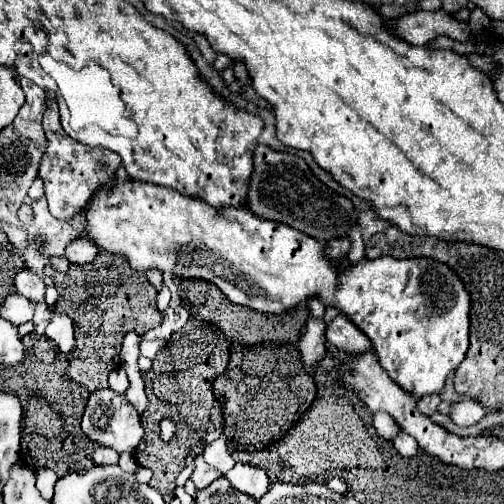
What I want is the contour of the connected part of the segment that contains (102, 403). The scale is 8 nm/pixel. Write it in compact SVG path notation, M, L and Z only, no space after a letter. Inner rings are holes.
M109 388L107 390L95 390L89 396L89 402L87 402L87 408L85 408L85 414L81 420L81 430L85 432L89 442L113 448L119 454L121 452L135 452L135 448L139 446L139 442L145 434L137 410L127 402L127 398L123 394L117 394Z

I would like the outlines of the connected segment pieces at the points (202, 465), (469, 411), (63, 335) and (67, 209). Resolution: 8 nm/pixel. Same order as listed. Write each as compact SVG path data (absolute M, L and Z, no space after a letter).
M199 456L199 458L195 460L195 472L193 472L193 476L191 476L195 488L197 488L197 490L203 490L203 488L207 488L207 486L209 486L213 480L217 480L217 478L221 478L221 472L217 472L215 468L211 468L211 466L203 460L203 456Z
M459 400L459 402L451 404L451 412L449 412L449 418L461 428L477 424L483 416L485 416L483 406L473 400Z
M55 314L53 320L49 322L49 326L45 328L45 336L49 340L53 340L63 354L69 354L73 350L73 342L75 342L71 318L65 314Z
M49 92L49 98L51 100L47 102L47 110L43 116L47 148L39 164L39 178L43 180L43 186L45 186L49 212L57 220L71 220L77 212L81 212L91 202L91 196L95 196L95 192L101 186L111 184L115 180L115 172L121 166L121 158L115 152L109 152L107 148L89 148L73 140L59 122L59 108L51 92Z

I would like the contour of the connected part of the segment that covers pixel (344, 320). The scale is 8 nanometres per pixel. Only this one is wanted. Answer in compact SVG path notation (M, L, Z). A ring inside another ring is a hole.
M339 314L333 322L327 324L325 338L347 354L363 354L371 348L369 338L345 314Z

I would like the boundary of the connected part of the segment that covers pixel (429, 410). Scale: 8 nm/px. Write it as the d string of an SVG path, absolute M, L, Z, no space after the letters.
M429 394L429 396L423 396L423 398L417 400L417 408L419 408L421 414L431 416L431 414L435 412L435 408L439 406L439 402L441 402L441 400L439 400L437 394Z

